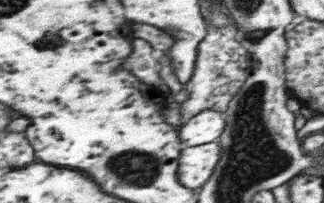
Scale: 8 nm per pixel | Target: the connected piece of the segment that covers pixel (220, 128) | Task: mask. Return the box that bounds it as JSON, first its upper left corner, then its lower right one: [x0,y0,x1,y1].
[179,110,228,147]

